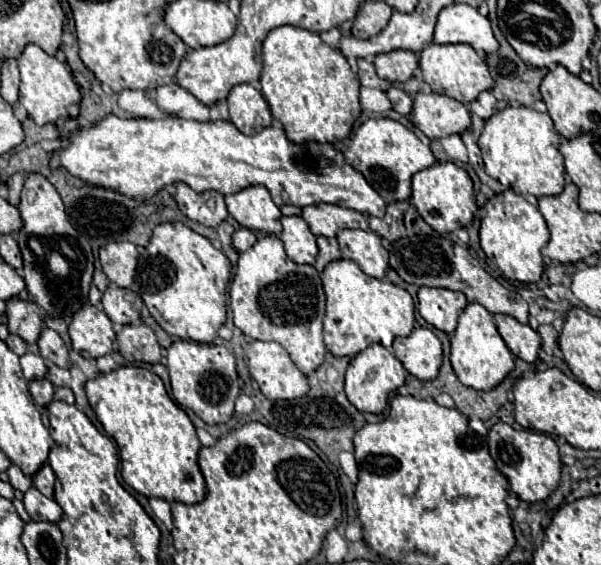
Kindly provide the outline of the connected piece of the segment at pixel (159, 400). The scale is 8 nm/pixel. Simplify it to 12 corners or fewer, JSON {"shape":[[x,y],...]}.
{"shape":[[120,366],[86,396],[146,498],[198,504],[202,444],[160,376]]}

